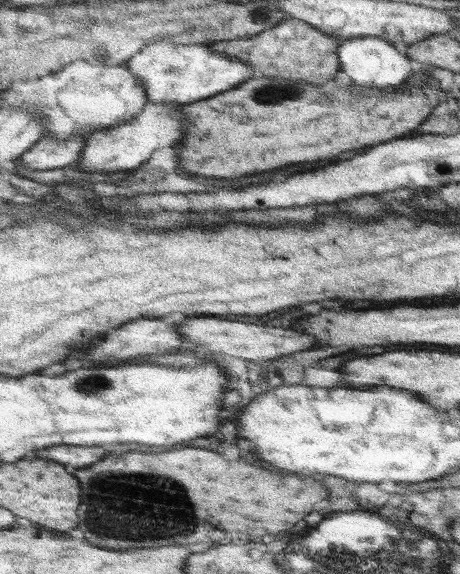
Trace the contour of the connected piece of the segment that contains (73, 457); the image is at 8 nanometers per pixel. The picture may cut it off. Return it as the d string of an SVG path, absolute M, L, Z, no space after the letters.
M55 446L55 448L47 448L39 452L41 458L51 458L51 460L59 460L63 464L73 464L77 468L85 468L91 464L97 464L99 460L103 460L107 456L107 450L103 446L93 446L93 448L85 448L85 446Z

